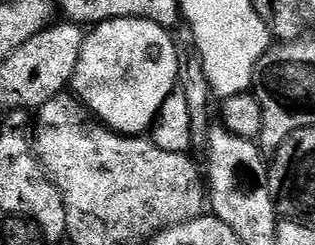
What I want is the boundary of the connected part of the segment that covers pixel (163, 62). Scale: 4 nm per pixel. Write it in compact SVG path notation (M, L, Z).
M109 19L107 23L97 24L87 34L76 65L72 91L90 114L101 119L111 131L141 136L153 128L158 110L177 87L176 49L171 32L147 19Z

